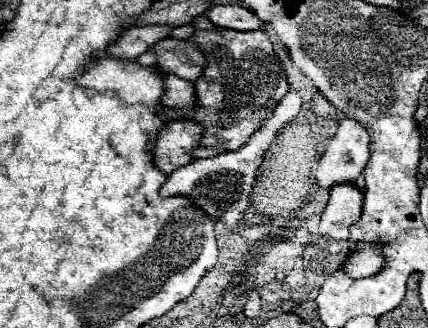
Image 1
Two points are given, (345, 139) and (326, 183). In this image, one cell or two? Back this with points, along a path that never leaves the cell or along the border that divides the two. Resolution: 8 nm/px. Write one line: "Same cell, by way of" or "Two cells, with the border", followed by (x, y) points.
Same cell, by way of (334, 161)

